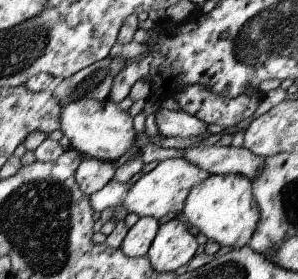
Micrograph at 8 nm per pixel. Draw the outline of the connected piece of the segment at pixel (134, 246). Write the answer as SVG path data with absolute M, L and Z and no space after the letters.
M139 217L135 224L127 229L118 249L128 258L144 257L159 226L155 218Z

